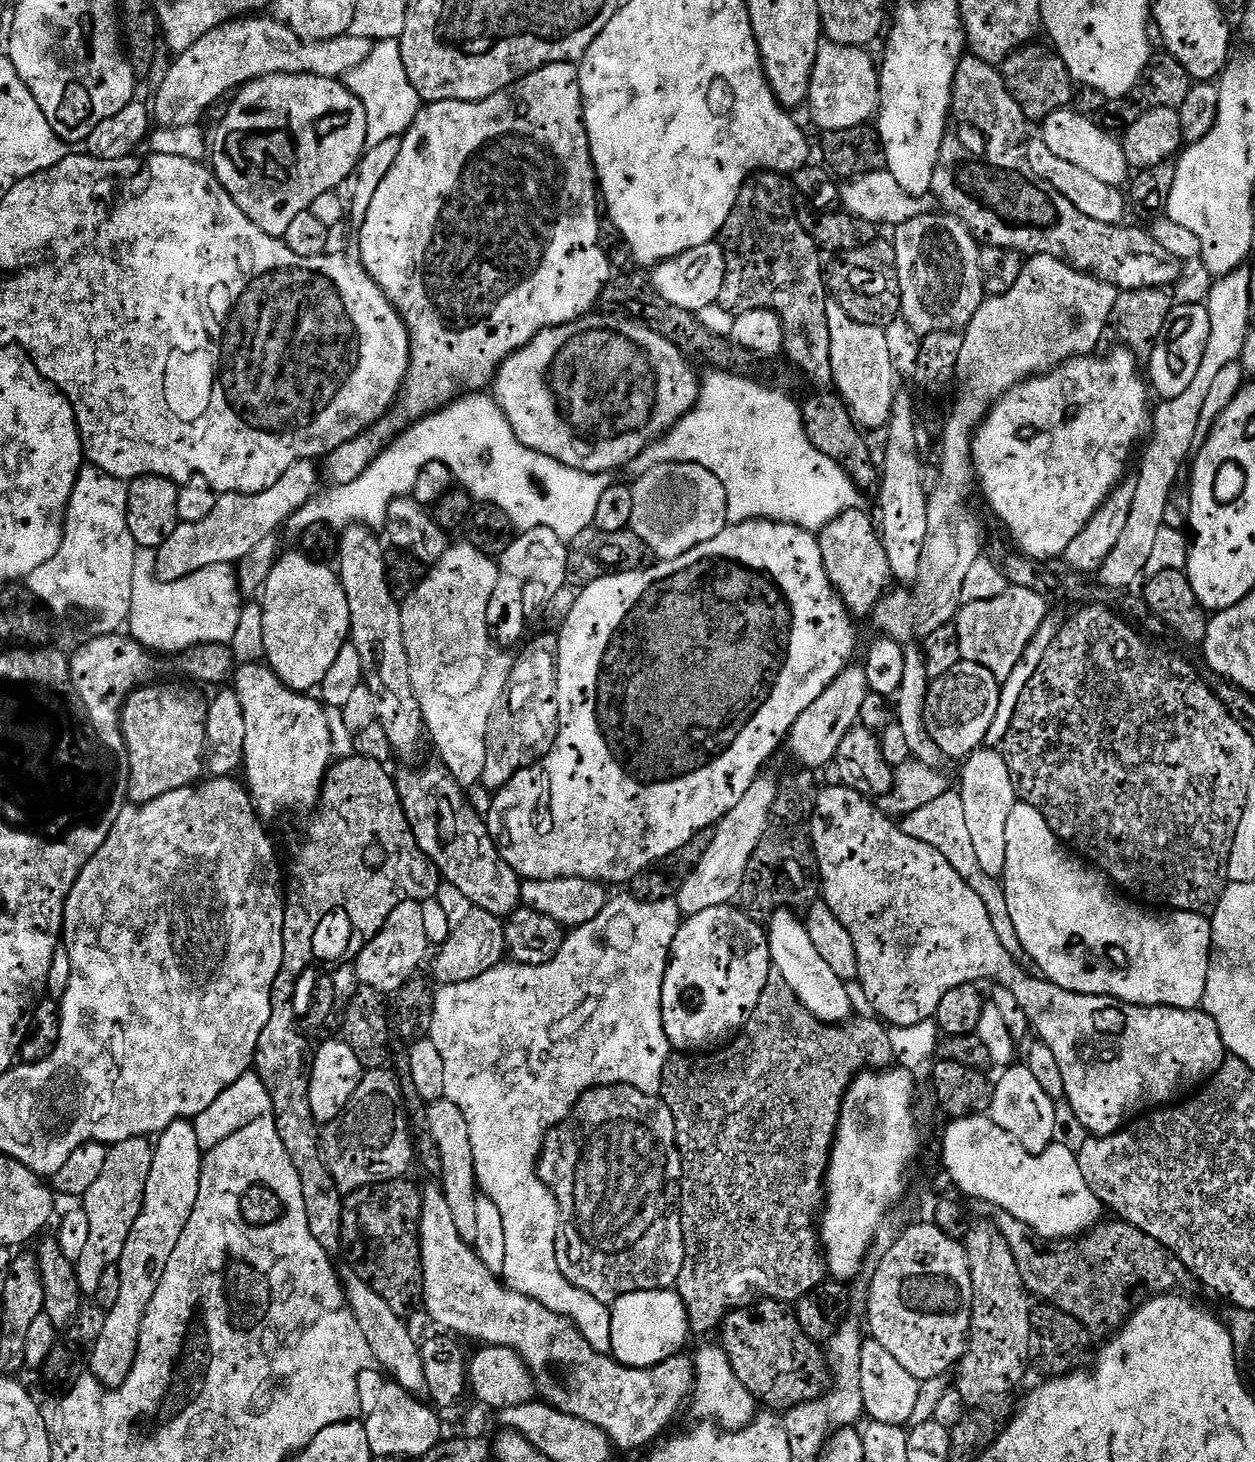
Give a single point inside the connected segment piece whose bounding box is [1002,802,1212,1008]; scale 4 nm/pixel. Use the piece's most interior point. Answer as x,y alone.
1088,937

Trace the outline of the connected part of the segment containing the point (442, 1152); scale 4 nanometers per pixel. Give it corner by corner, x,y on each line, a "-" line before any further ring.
433,1100
428,1108
428,1132
436,1143
436,1152
440,1155
440,1179
438,1185
446,1206
454,1218
454,1226
465,1237
471,1238
477,1233
476,1210
474,1207
478,1195
476,1171
474,1170
474,1154
470,1150
470,1134
466,1130
466,1118
462,1118
462,1110
454,1106
454,1102

